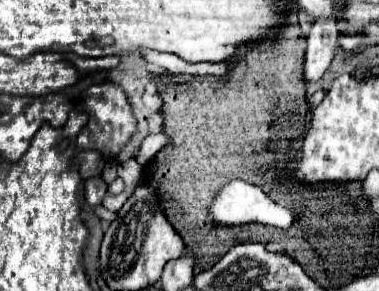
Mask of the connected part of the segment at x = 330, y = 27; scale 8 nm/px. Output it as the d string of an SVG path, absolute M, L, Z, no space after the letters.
M318 20L310 28L308 34L308 52L304 62L304 78L306 82L318 82L322 74L328 70L336 46L338 46L338 30L336 20Z

